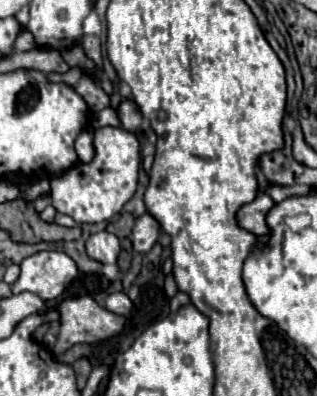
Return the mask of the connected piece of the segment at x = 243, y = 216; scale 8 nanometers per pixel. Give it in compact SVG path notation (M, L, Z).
M260 192L250 204L244 204L236 212L238 226L256 236L264 236L266 234L266 210L270 210L270 206L274 206L274 200L268 194Z

